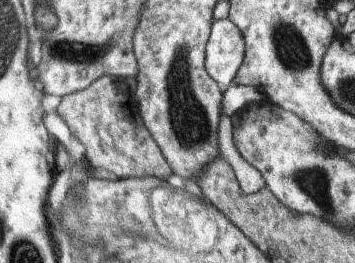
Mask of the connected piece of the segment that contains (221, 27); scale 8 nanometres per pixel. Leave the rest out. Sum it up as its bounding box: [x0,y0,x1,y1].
[203,17,245,92]

